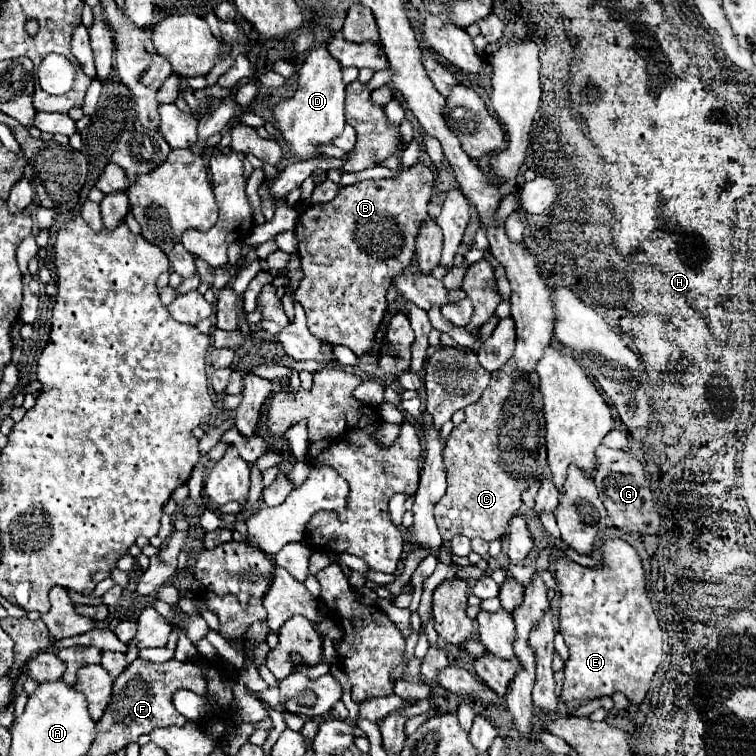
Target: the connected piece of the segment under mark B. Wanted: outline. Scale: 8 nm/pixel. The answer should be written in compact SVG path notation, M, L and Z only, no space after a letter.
M415 163L413 167L409 167L405 173L401 173L395 179L367 179L367 181L361 181L361 183L355 183L355 185L347 185L335 195L333 201L321 203L321 205L309 205L309 209L303 211L303 215L299 217L297 227L295 227L295 235L299 239L299 249L297 251L299 251L301 267L303 267L303 279L299 283L299 289L295 291L295 299L303 305L303 309L307 313L307 327L315 337L319 337L321 341L333 343L333 345L345 345L357 357L365 357L373 351L375 337L377 337L377 331L381 327L381 321L383 321L383 315L385 315L385 309L387 309L385 295L387 295L387 289L389 289L389 281L397 273L401 273L411 263L411 259L415 255L415 237L419 233L417 227L419 227L419 221L423 221L427 217L427 203L429 203L431 193L433 193L433 183L435 183L435 177L433 177L431 169L421 165L421 163Z

